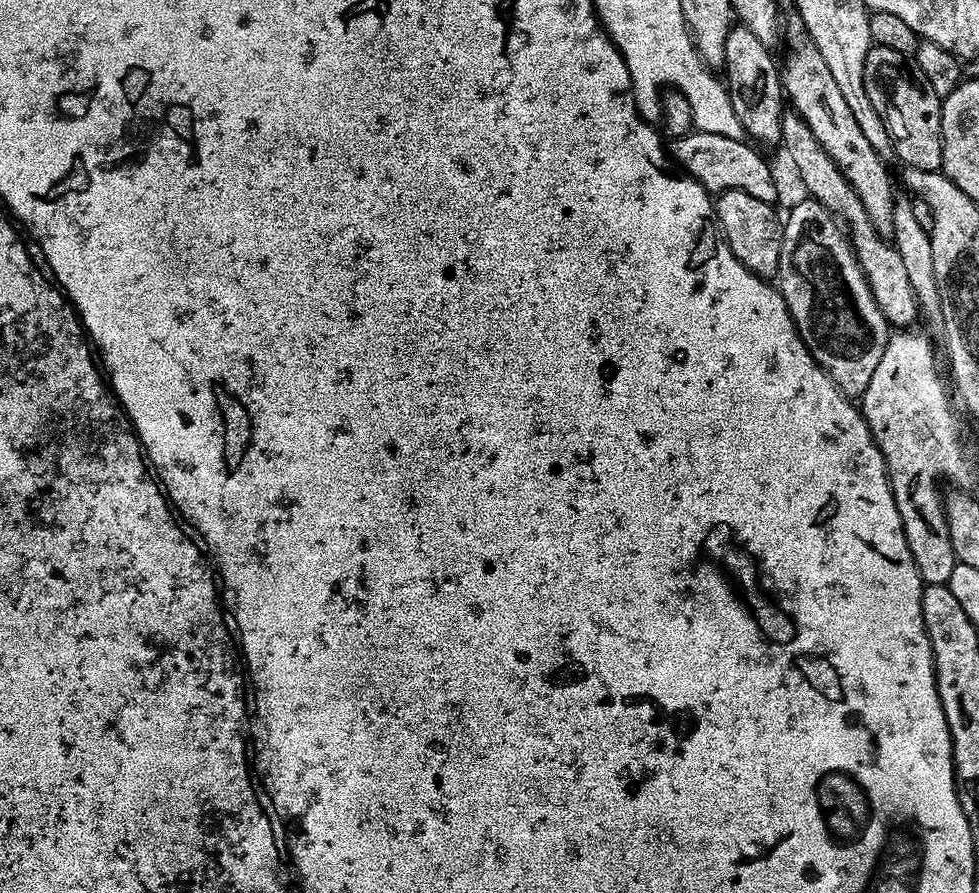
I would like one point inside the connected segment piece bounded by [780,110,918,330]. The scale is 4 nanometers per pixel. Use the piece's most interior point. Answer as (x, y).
(885, 273)

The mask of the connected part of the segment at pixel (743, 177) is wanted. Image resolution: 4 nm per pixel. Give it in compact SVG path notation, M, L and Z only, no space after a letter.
M695 130L686 136L675 137L671 143L671 159L687 175L693 176L709 194L719 194L726 190L746 190L746 194L762 202L770 205L777 203L776 176L772 173L771 166L755 152L757 149L751 143L722 138L722 134L706 134Z

